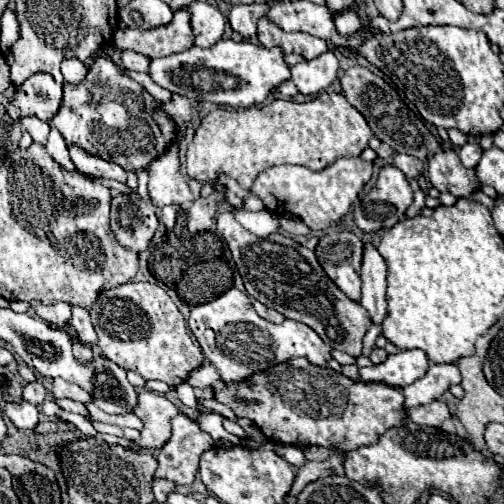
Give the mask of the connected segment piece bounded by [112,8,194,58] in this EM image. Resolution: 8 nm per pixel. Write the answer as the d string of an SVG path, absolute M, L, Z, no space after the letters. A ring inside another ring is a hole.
M188 8L174 12L170 24L152 30L116 30L112 44L120 50L136 50L148 58L162 58L176 52L184 52L194 46L194 32L190 26Z

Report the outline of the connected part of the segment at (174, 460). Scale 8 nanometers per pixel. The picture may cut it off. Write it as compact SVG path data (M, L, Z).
M186 414L172 418L172 438L158 454L156 478L166 478L176 484L192 484L198 472L198 460L202 452L210 450L214 440L202 432L194 420Z

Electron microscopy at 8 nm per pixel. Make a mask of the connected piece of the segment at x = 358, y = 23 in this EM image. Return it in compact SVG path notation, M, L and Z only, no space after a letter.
M348 8L334 16L334 24L340 34L350 34L350 32L356 32L358 28L362 28L362 18L356 8Z

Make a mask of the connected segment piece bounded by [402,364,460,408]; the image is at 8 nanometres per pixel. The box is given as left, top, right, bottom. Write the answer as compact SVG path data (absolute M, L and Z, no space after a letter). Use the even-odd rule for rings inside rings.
M430 364L428 372L420 380L402 390L404 408L432 402L440 398L452 384L460 384L460 372L454 364Z

